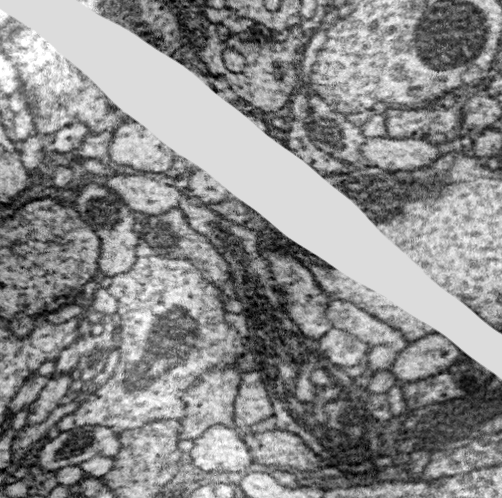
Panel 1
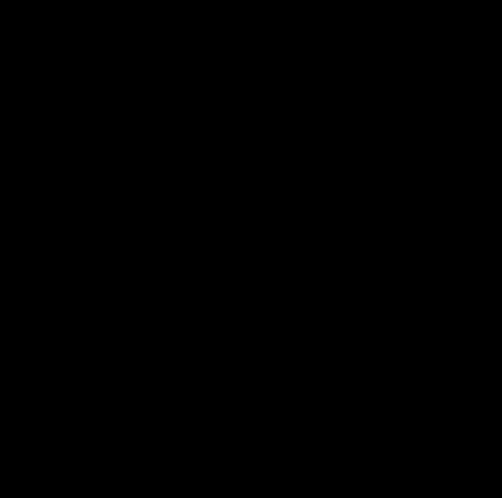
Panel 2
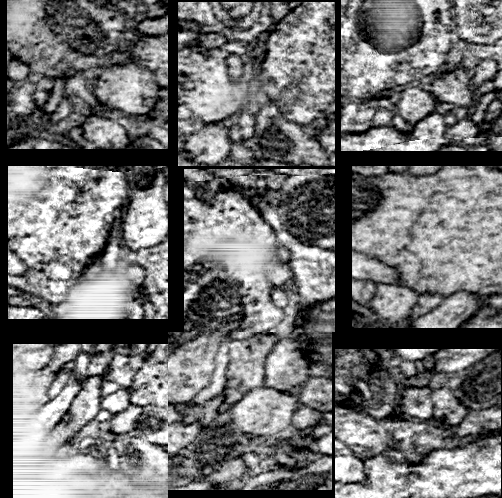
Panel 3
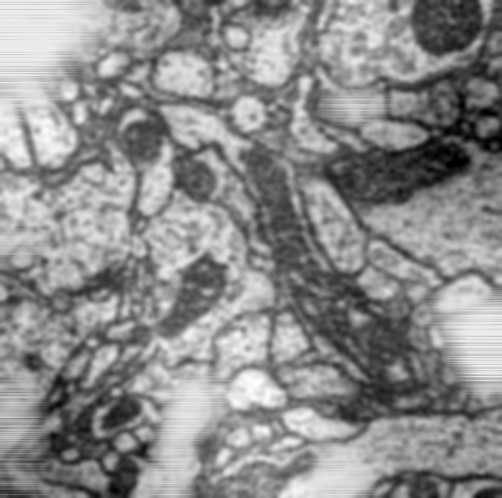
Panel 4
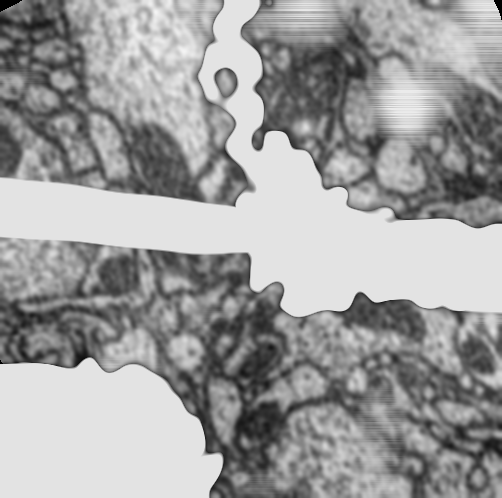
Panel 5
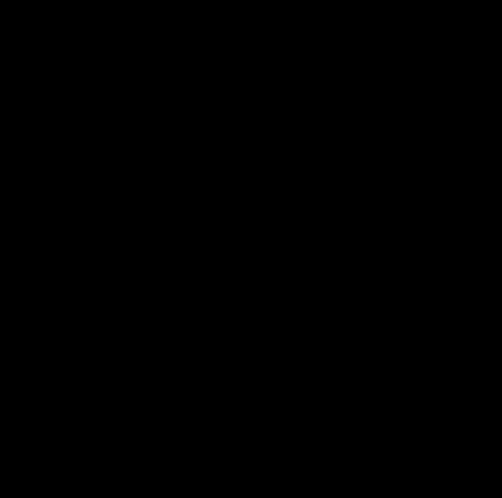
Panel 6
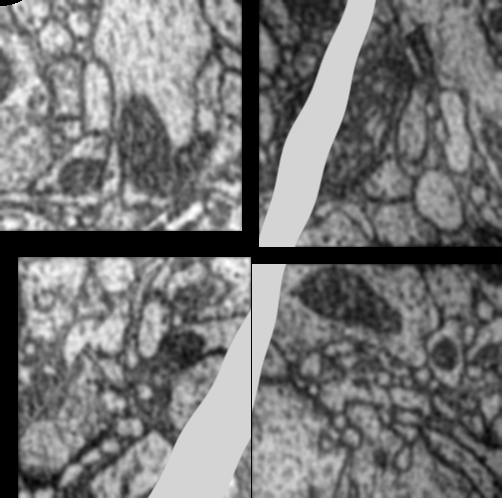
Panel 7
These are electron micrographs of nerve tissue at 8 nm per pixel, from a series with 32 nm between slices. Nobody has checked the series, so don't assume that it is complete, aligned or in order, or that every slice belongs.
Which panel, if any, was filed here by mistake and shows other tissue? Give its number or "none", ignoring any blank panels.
none

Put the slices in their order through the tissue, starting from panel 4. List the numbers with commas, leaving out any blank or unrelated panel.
4, 1, 5, 7, 3

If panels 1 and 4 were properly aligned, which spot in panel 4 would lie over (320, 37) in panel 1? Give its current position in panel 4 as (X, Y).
(330, 3)

